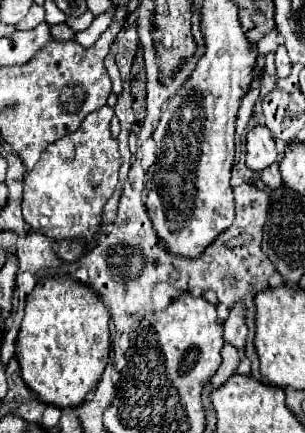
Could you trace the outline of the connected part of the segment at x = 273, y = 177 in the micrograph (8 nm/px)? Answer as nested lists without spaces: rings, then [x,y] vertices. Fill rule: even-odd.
[[[271,164],[269,168],[265,168],[265,172],[261,172],[261,180],[271,188],[271,190],[277,190],[283,180],[281,180],[281,174],[279,174],[279,164]]]

